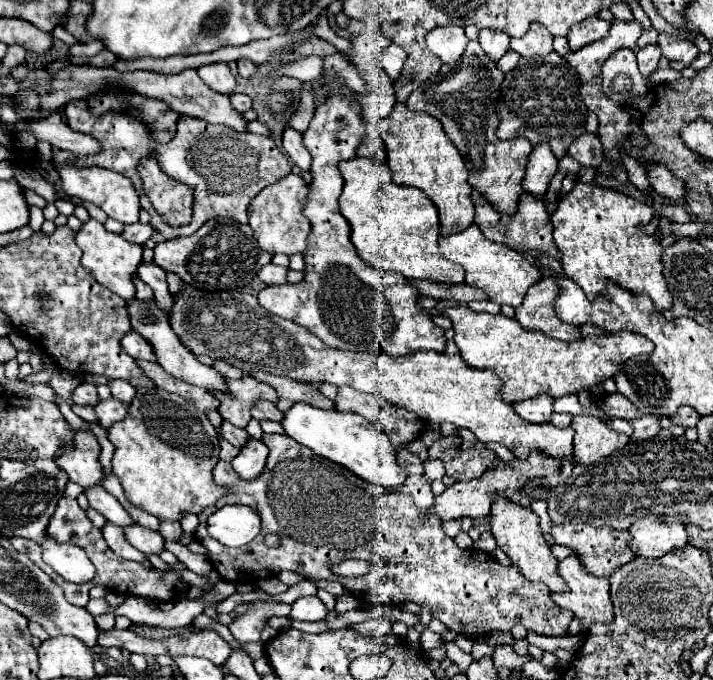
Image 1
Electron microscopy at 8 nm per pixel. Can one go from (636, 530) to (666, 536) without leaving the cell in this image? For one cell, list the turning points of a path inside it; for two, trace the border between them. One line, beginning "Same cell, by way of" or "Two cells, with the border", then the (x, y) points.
Same cell, by way of (651, 533)

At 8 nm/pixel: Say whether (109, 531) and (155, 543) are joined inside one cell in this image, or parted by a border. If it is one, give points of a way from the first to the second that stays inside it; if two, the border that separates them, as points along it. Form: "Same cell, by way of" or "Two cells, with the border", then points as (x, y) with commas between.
Two cells, with the border (123, 529), (126, 540), (145, 555)

